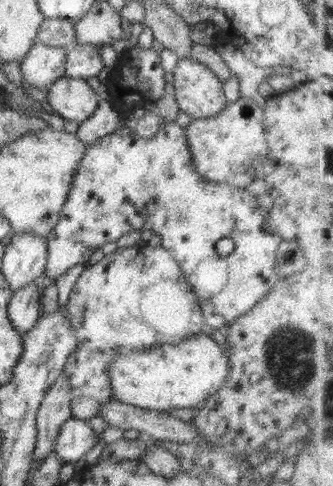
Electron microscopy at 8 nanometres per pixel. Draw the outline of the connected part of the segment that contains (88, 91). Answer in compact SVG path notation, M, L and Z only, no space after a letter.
M63 76L52 82L48 91L48 108L65 121L82 123L97 108L97 95L83 78Z

